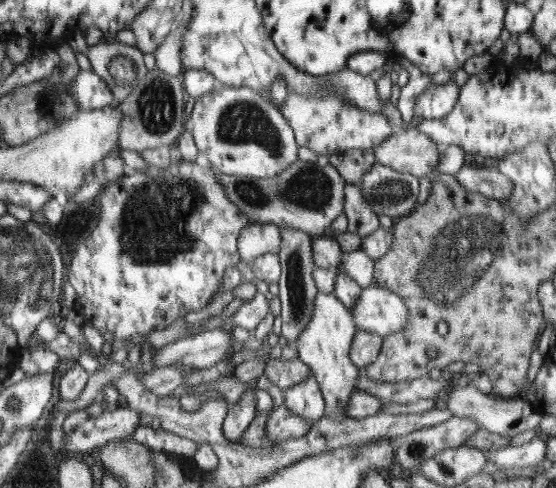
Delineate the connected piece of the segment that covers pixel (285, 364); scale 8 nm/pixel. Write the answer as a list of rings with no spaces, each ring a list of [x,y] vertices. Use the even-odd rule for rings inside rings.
[[[268,359],[264,374],[270,382],[276,384],[280,389],[284,389],[285,391],[289,388],[293,388],[295,384],[305,382],[311,374],[314,374],[311,367],[300,360],[287,361]]]

